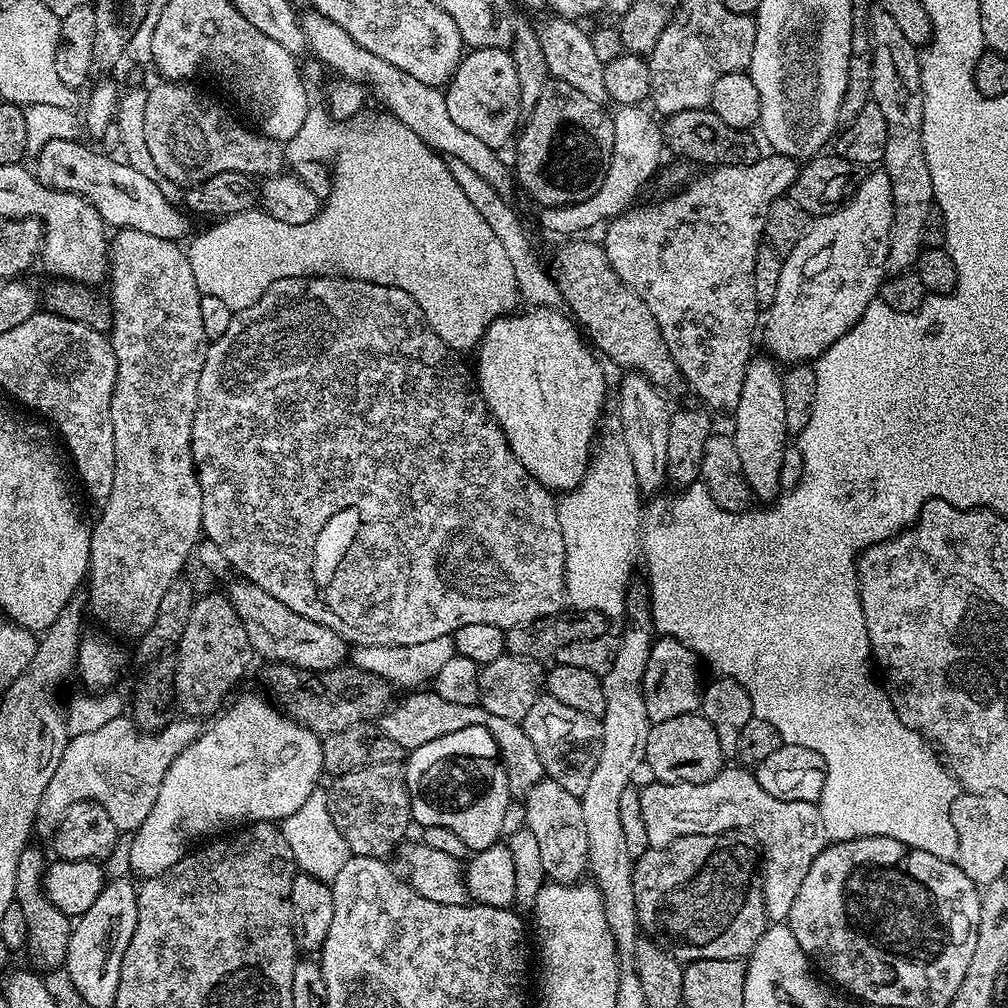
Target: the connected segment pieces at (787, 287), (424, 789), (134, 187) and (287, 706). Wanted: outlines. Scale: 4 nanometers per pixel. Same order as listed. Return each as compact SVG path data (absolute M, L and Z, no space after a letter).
M882 170L872 172L861 179L858 190L847 204L841 204L830 214L815 217L809 223L808 232L783 257L782 275L774 290L774 302L767 305L768 321L763 321L762 336L767 355L784 366L814 362L842 334L846 334L862 318L866 306L880 295L880 286L886 279L888 251L890 250L890 226L894 218L890 178Z
M466 726L455 734L442 734L442 738L426 742L426 746L411 749L402 767L406 790L410 794L412 819L417 825L420 824L421 829L446 826L446 830L454 830L454 834L466 842L468 851L472 854L494 846L505 835L504 823L508 820L510 793L504 763L500 760L500 751L494 738L490 738L490 730L482 726Z
M100 150L92 155L92 164L88 166L86 172L76 174L68 182L56 180L56 188L75 190L84 199L89 200L94 206L94 210L98 210L98 214L109 229L142 230L144 234L154 234L154 238L183 241L189 235L189 233L187 234L187 218L189 219L189 217L179 207L176 209L164 197L164 192L159 186L160 184L157 181L141 174L140 171L123 159L111 160L110 157L104 156L104 152Z
M272 662L265 668L268 668L264 672L264 684L269 692L267 695L284 715L317 734L346 730L353 724L379 721L393 699L393 689L383 678L355 666L315 672Z

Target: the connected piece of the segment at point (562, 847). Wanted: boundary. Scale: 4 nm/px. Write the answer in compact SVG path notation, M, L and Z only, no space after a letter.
M543 779L523 797L523 823L538 838L538 851L542 857L542 870L549 881L557 884L575 884L580 875L588 872L588 847L586 846L586 826L582 819L580 797L562 790L558 782Z

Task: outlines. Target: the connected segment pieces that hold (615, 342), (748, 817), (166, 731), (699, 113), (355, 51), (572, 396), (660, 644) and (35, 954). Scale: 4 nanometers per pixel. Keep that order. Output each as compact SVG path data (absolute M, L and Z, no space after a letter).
M588 238L564 242L552 264L550 260L550 273L560 291L561 301L565 305L568 303L567 311L602 356L609 356L614 363L628 368L624 370L645 376L657 388L667 389L667 384L678 380L680 368L674 362L674 354L670 354L670 346L666 346L666 338L662 338L662 330L658 330L654 314L650 314L646 302L614 274L603 247L597 241L595 244L584 239Z
M725 766L714 778L701 784L682 782L681 784L662 784L648 782L640 788L642 802L642 819L646 822L646 834L650 837L649 848L670 846L678 838L686 838L690 834L718 834L719 832L749 832L756 839L757 845L765 857L772 856L772 868L763 869L762 887L764 890L764 905L769 921L787 921L790 906L794 897L806 878L807 871L818 858L818 854L826 846L822 814L813 802L794 802L774 798L774 794L766 794L762 786L758 786L755 775L747 767L731 768Z
M127 715L114 718L106 722L106 726L98 726L98 730L90 730L90 734L78 734L69 739L66 750L62 754L62 762L58 762L58 770L54 770L54 778L50 778L50 786L46 786L46 792L42 794L42 800L38 802L36 811L35 835L51 837L60 820L74 806L83 800L93 800L106 814L110 814L110 822L114 822L117 833L135 833L137 828L146 822L146 814L154 810L154 798L158 798L158 789L162 786L162 778L166 778L166 770L190 746L200 737L202 724L196 718L169 719L168 724L157 732L142 732L136 727L136 721Z
M699 108L698 110L684 110L682 112L679 112L678 114L669 116L667 117L667 119L663 121L662 127L664 133L665 149L667 149L669 153L673 152L673 154L676 155L673 157L679 158L681 161L684 162L691 162L693 165L695 165L694 163L708 164L704 166L711 166L712 168L721 168L722 166L750 166L751 164L754 163L755 160L760 159L762 155L761 145L758 143L758 140L757 140L758 145L756 145L756 140L754 137L752 137L753 133L751 131L745 130L743 128L735 128L734 126L730 126L729 124L727 124L727 122L722 122L722 118L718 118L718 114L714 114L708 108Z
M314 11L303 13L302 27L311 55L316 55L326 67L333 68L337 77L355 80L371 91L373 88L377 98L388 107L385 109L410 130L414 130L414 134L418 134L418 138L422 138L422 142L426 142L426 146L433 152L445 158L459 158L460 161L466 162L466 166L471 166L485 182L494 186L498 195L511 197L512 184L514 188L513 169L509 165L507 168L500 161L501 153L497 149L486 146L486 142L474 138L474 134L469 134L468 131L462 130L462 126L450 122L450 110L446 110L446 98L440 88L432 88L428 84L418 82L418 78L406 74L398 66L390 66L390 62L367 52L350 38L350 34L346 34L346 30L342 30L342 26L331 24L325 16L319 16Z
M532 308L521 316L499 316L487 330L478 345L480 357L474 364L478 377L478 391L488 405L493 420L500 425L510 450L522 462L535 480L556 494L577 488L588 468L594 451L592 439L600 424L600 411L604 408L604 395L608 384L600 369L597 353L586 343L581 329L567 315L562 316L556 308Z
M660 638L650 650L650 662L646 664L644 675L644 701L646 714L653 724L670 722L682 714L700 712L702 679L700 680L701 661L695 652L691 652L681 640Z
M35 846L22 850L22 858L18 858L18 878L16 879L16 898L14 903L22 906L22 915L26 918L28 927L28 942L26 953L33 969L41 973L51 972L53 968L64 968L68 958L68 947L74 927L73 921L58 906L50 902L44 893L44 870L46 859L44 852Z

